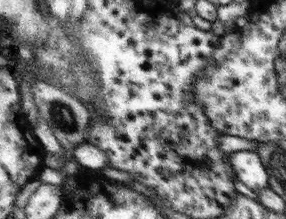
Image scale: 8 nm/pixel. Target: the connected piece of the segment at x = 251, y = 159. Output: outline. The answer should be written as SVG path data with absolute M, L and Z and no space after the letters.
M238 151L226 154L234 176L251 191L258 191L268 187L268 174L258 156L253 152Z

